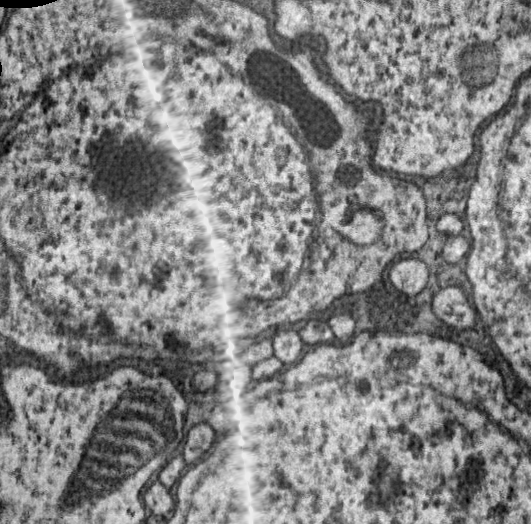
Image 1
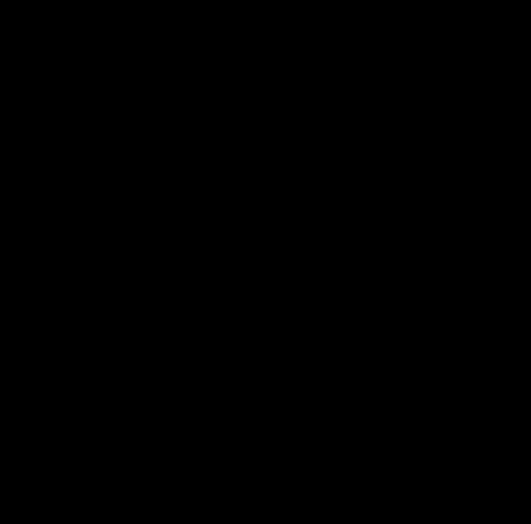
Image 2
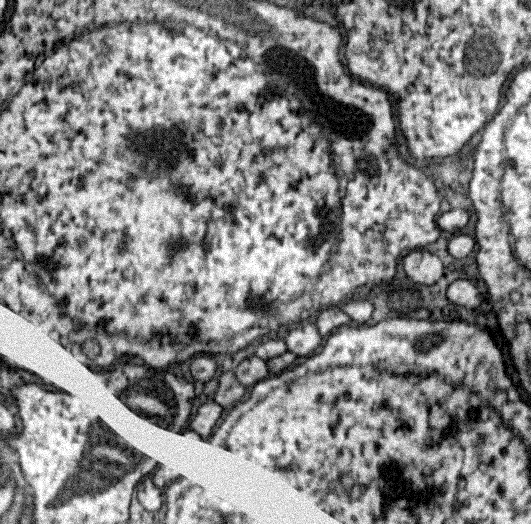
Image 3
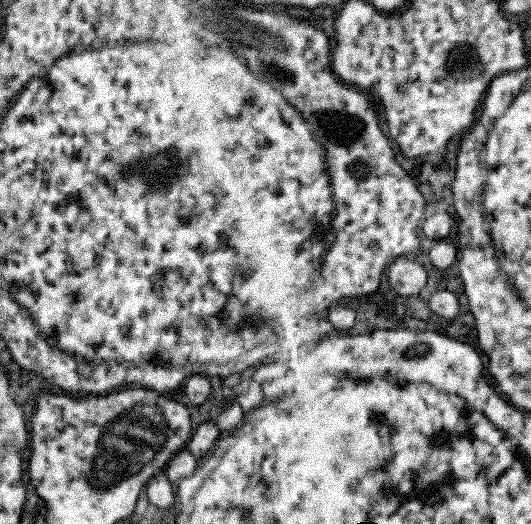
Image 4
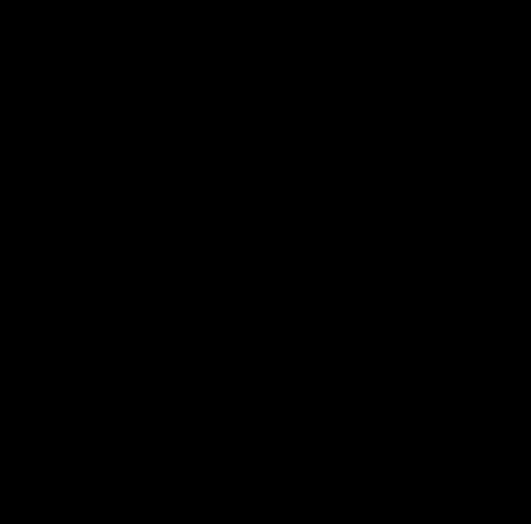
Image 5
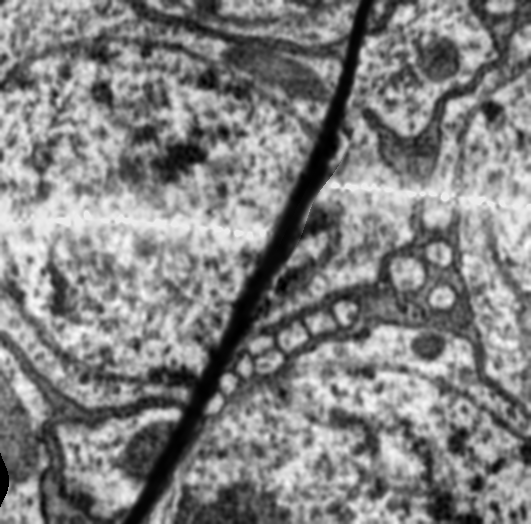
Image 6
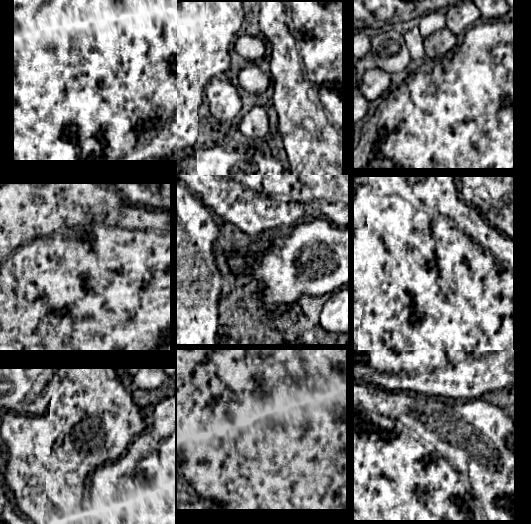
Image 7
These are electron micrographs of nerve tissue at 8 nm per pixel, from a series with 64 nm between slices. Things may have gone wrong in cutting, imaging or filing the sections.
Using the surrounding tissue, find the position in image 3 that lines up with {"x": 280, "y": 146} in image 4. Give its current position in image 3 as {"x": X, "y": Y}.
{"x": 294, "y": 140}

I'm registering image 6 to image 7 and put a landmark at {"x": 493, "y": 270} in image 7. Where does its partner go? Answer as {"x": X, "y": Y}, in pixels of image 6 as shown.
{"x": 514, "y": 449}

